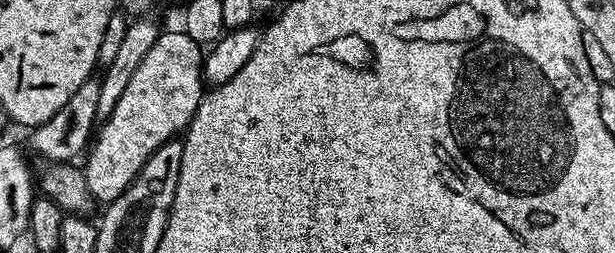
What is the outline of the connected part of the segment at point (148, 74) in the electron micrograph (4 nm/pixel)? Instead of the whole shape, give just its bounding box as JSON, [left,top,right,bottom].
[83,31,206,202]

